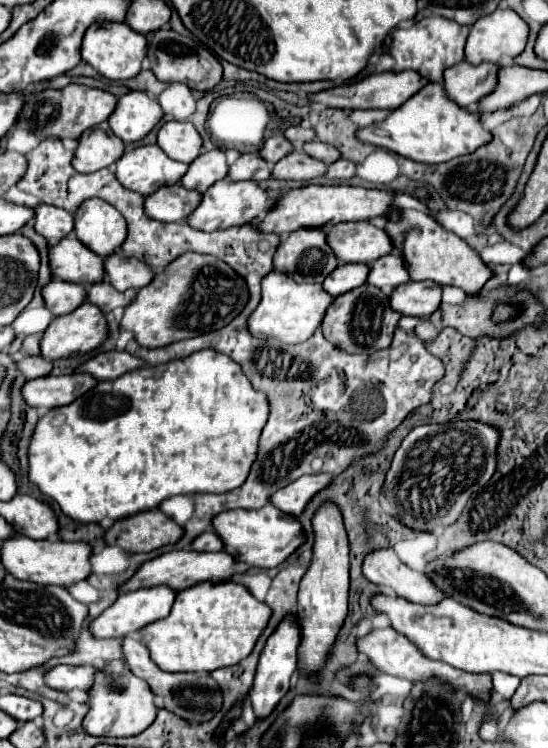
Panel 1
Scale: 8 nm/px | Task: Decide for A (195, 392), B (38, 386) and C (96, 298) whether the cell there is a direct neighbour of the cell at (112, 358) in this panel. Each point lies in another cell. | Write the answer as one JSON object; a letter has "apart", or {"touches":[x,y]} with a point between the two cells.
{"A":{"touches":[123,374]},"B":{"touches":[88,373]},"C":"apart"}

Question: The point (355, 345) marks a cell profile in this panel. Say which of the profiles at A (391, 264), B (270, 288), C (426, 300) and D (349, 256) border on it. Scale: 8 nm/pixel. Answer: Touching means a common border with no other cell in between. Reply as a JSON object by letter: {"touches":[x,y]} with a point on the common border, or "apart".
{"A":{"touches":[377,287]},"B":{"touches":[326,311]},"C":{"touches":[392,307]},"D":"apart"}

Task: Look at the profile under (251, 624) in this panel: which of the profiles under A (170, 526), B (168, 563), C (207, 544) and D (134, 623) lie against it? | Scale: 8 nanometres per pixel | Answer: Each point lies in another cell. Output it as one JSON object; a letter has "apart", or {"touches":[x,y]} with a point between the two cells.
{"A":"apart","B":{"touches":[208,582]},"C":"apart","D":{"touches":[161,618]}}

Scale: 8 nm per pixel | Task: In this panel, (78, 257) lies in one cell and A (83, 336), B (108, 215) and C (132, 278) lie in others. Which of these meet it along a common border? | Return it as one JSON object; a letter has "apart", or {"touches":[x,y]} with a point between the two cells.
{"A":"apart","B":{"touches":[87,246]},"C":{"touches":[104,269]}}

